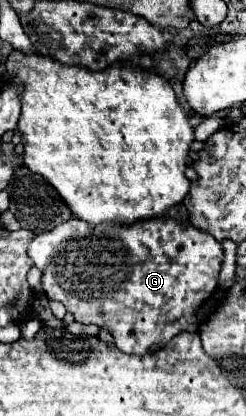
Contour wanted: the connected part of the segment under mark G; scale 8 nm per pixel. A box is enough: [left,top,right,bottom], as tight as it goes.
[29,217,223,355]

